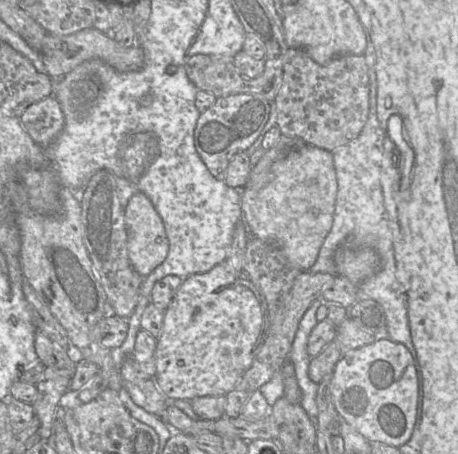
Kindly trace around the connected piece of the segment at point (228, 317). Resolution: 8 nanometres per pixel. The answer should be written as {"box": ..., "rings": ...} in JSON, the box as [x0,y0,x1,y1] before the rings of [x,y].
{"box":[154,262,270,400],"rings":[[[224,262],[217,264],[204,273],[197,273],[183,278],[182,283],[175,296],[164,311],[164,321],[160,337],[154,354],[156,364],[155,384],[169,399],[192,400],[195,397],[222,396],[234,389],[245,371],[251,366],[255,356],[261,349],[270,327],[270,316],[265,297],[252,283],[245,272],[236,271]]]}

